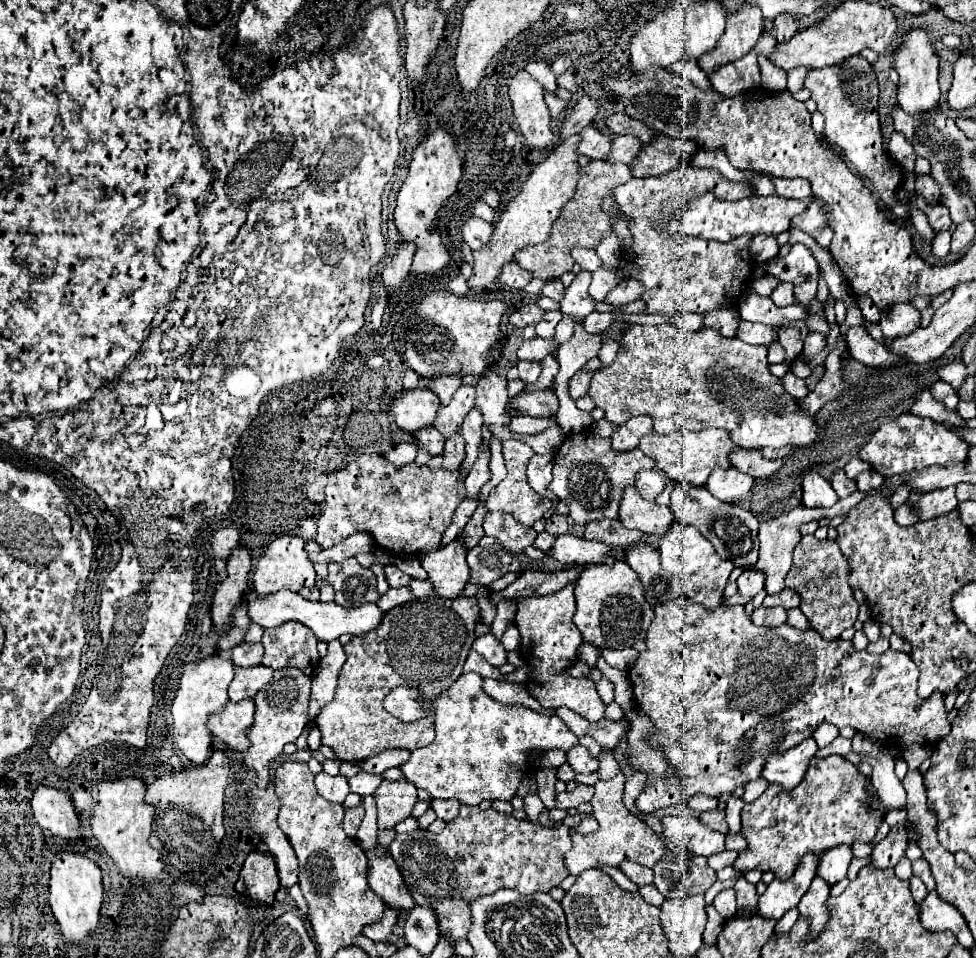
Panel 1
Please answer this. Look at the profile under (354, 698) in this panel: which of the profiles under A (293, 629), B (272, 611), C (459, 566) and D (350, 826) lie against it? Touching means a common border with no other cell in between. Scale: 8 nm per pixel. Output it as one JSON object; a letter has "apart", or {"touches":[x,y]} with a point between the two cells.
{"A":"apart","B":{"touches":[371,629]},"C":{"touches":[447,597]},"D":"apart"}

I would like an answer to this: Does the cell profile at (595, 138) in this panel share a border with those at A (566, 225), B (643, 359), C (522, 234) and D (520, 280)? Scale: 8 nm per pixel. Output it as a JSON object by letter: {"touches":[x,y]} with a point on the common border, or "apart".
{"A":{"touches":[592,158]},"B":"apart","C":{"touches":[579,144]},"D":"apart"}

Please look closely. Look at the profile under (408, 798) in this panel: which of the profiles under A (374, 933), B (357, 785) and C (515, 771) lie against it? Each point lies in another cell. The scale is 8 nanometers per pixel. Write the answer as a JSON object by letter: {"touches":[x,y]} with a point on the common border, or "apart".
{"A":"apart","B":{"touches":[377,787]},"C":{"touches":[410,781]}}

